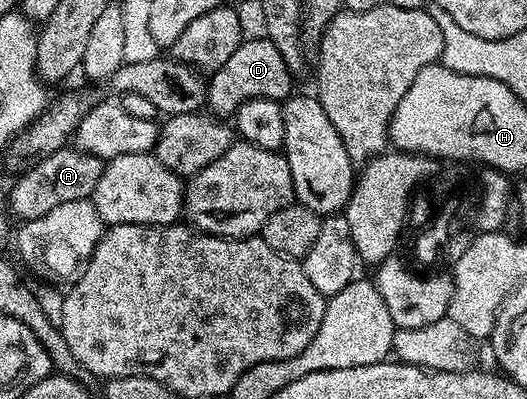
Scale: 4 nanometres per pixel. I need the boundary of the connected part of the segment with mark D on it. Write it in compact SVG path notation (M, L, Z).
M259 35L251 41L250 38L243 40L242 44L236 47L236 51L232 51L224 67L215 69L209 74L206 105L213 116L230 119L248 99L263 97L279 103L287 100L295 92L294 81L295 74L291 73L288 63L284 63L284 55L276 51L276 43L272 43L265 35Z

